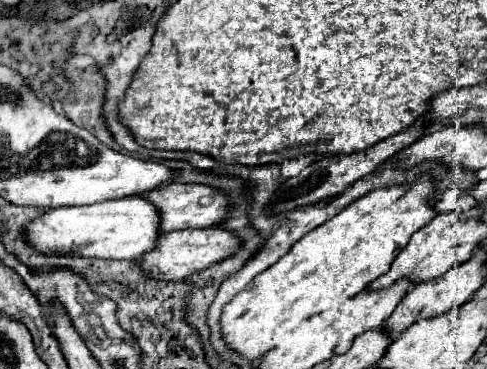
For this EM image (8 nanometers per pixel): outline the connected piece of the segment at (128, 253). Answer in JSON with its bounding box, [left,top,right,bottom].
[26,195,162,259]

